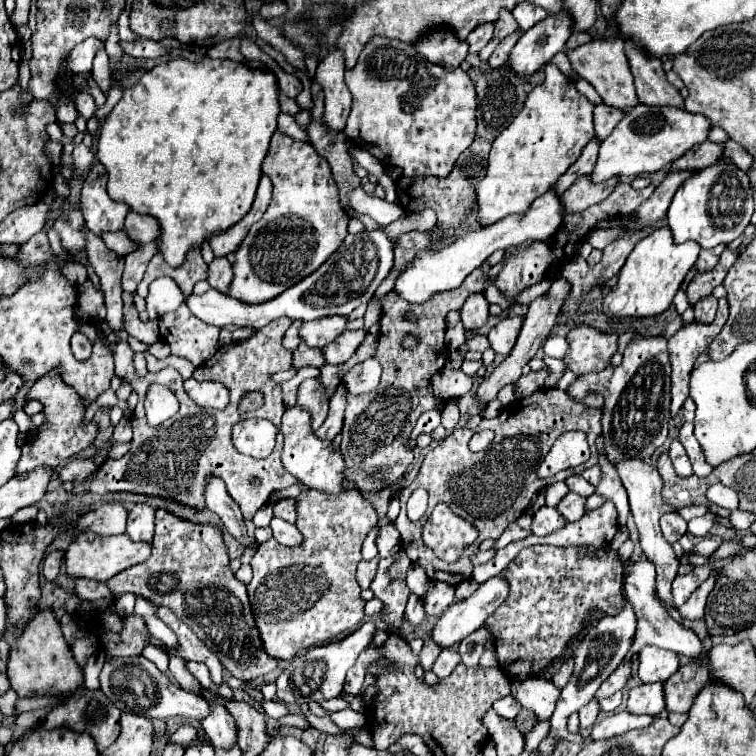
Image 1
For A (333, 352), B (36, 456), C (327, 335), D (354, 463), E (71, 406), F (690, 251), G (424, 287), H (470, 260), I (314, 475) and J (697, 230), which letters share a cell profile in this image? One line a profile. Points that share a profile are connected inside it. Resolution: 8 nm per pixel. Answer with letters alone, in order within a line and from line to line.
A
B E
C
D
F
G H
I
J

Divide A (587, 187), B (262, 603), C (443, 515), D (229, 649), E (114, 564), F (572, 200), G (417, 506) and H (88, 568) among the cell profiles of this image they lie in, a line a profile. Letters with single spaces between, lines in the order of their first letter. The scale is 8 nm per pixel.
A F
B
C
D
E H
G

